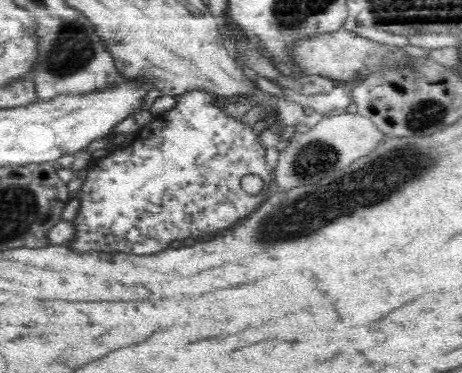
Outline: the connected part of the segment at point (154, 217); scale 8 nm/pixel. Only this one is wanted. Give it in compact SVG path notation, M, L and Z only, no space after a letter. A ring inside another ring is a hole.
M203 91L186 92L174 98L174 108L140 127L129 147L118 146L106 157L93 159L86 166L87 176L80 199L74 205L76 213L72 223L76 225L76 237L66 245L126 254L160 252L174 240L200 238L232 226L256 211L271 194L272 178L266 169L266 148L260 141L258 126L244 124L239 118L227 115L220 109L223 104L217 104L217 100ZM246 174L262 178L263 189L258 194L248 194L240 187L240 180Z

